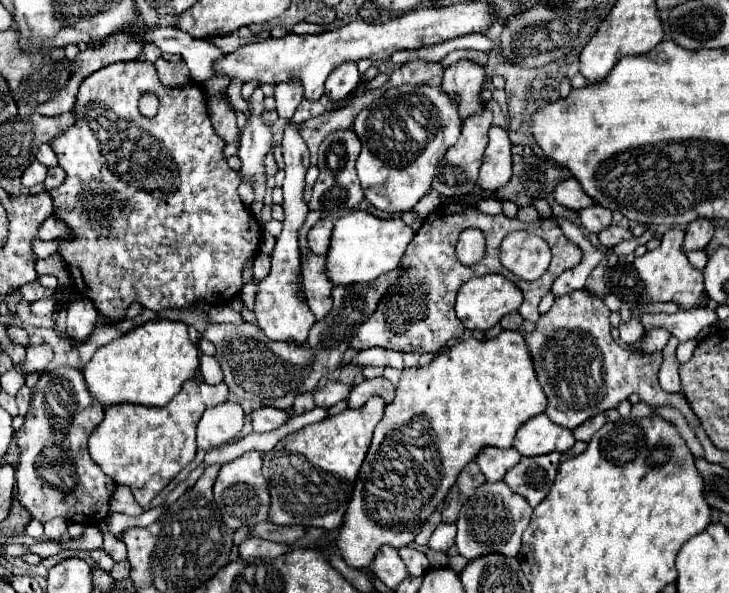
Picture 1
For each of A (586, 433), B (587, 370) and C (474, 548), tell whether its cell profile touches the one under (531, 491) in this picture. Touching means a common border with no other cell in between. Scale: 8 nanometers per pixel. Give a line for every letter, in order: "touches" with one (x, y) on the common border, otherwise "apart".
A: apart
B: apart
C: touches (517, 493)

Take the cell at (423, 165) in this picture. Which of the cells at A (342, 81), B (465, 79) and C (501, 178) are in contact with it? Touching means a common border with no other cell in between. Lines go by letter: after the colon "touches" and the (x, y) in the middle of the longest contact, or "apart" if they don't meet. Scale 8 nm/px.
A: apart
B: touches (457, 100)
C: apart

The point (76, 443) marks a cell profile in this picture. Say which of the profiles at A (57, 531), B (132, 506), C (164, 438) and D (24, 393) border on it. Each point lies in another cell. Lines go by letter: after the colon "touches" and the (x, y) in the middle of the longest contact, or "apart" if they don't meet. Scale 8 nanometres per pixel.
A: touches (56, 517)
B: touches (110, 499)
C: touches (92, 458)
D: touches (29, 403)

